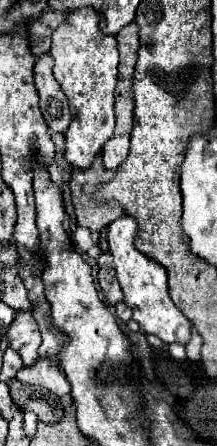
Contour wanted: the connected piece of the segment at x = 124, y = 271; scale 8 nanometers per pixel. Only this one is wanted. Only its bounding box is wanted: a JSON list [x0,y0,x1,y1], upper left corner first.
[108,216,192,346]

